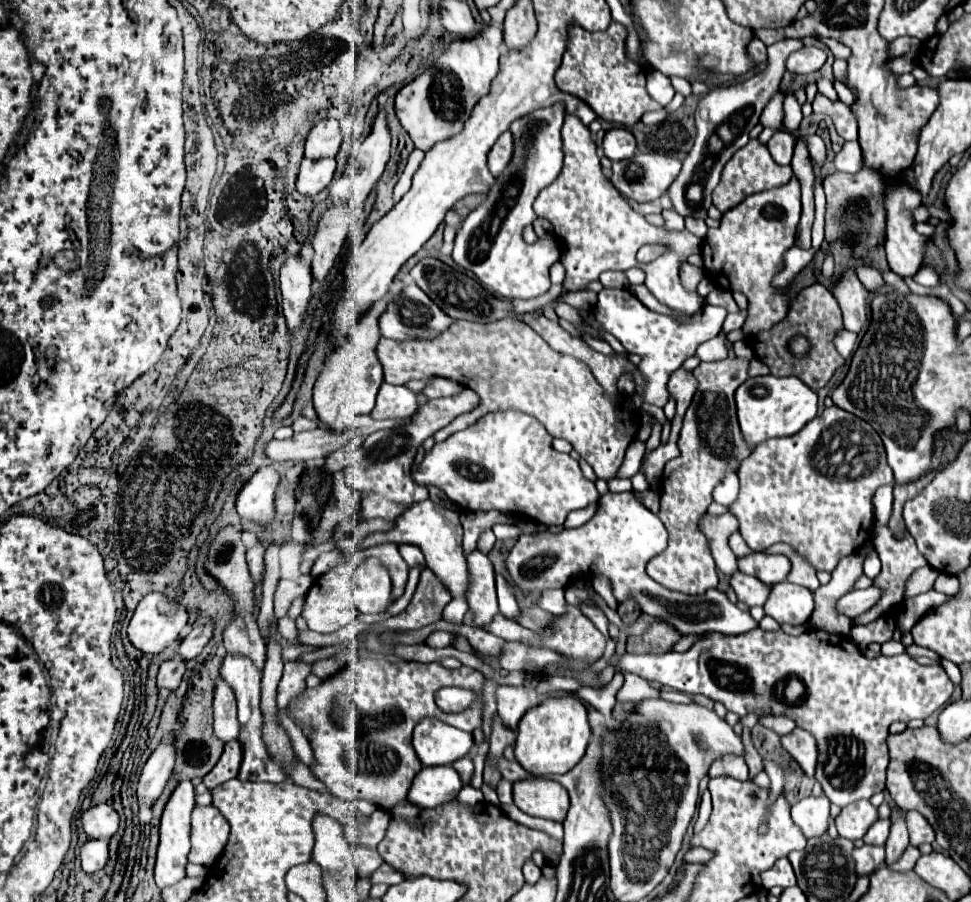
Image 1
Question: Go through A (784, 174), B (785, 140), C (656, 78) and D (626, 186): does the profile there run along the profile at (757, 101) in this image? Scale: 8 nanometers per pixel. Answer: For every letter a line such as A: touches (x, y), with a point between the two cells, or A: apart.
A: touches (722, 169)
B: apart
C: apart
D: touches (675, 176)

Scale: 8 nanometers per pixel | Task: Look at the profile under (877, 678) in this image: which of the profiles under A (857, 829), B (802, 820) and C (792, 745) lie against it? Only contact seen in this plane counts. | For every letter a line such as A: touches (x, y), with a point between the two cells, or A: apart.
A: touches (851, 802)
B: touches (827, 797)
C: touches (817, 747)

